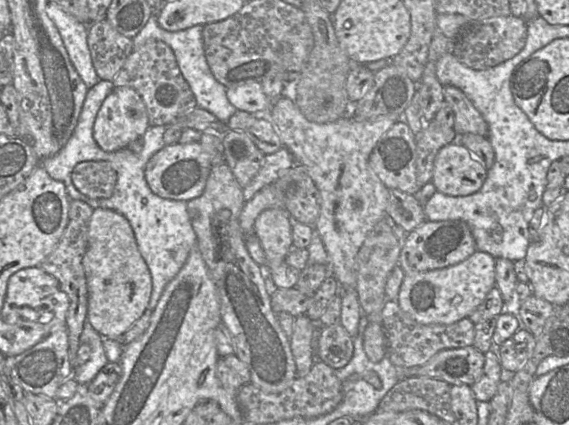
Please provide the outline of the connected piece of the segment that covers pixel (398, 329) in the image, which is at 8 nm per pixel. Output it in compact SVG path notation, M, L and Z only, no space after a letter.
M397 301L386 302L382 313L382 327L387 341L387 356L398 368L419 367L444 349L464 348L473 345L475 324L467 317L449 325L424 325L412 319Z

